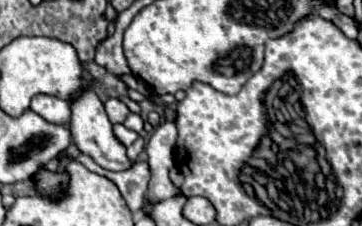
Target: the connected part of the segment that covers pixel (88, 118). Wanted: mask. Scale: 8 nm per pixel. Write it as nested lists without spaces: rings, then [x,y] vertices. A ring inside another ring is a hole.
[[[87,89],[79,99],[71,101],[71,121],[69,121],[69,129],[73,135],[73,143],[85,153],[89,155],[97,165],[101,165],[103,169],[109,171],[125,171],[133,165],[133,161],[127,157],[125,153],[125,145],[115,137],[113,133],[113,125],[107,119],[105,107],[99,101],[99,97],[95,95],[95,91]]]

